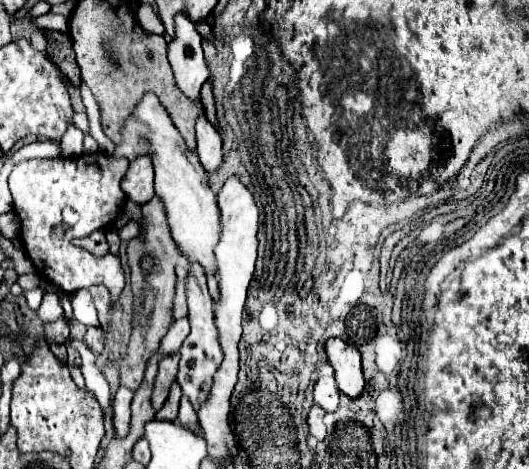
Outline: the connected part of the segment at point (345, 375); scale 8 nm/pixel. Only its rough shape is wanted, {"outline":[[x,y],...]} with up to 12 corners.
{"outline":[[326,340],[342,394],[358,398],[366,378],[356,346]]}

